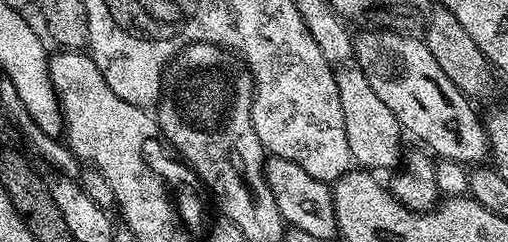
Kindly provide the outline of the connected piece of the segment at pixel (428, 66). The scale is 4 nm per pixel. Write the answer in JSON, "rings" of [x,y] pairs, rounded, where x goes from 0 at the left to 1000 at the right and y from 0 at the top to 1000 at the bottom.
{"rings":[[[719,116],[705,140],[711,145],[695,157],[695,223],[707,248],[707,281],[715,281],[715,314],[722,314],[722,347],[738,364],[738,397],[746,397],[746,413],[754,413],[754,430],[762,430],[762,446],[778,463],[778,496],[785,496],[791,541],[799,558],[815,554],[831,587],[823,591],[850,624],[862,657],[902,678],[953,674],[947,665],[957,665],[963,583],[955,558],[949,475],[939,475],[931,459],[933,426],[917,405],[911,380],[904,380],[904,364],[888,347],[888,331],[880,331],[872,281],[856,264],[856,231],[848,231],[835,169],[821,149],[780,140],[774,124],[740,116]]]}

